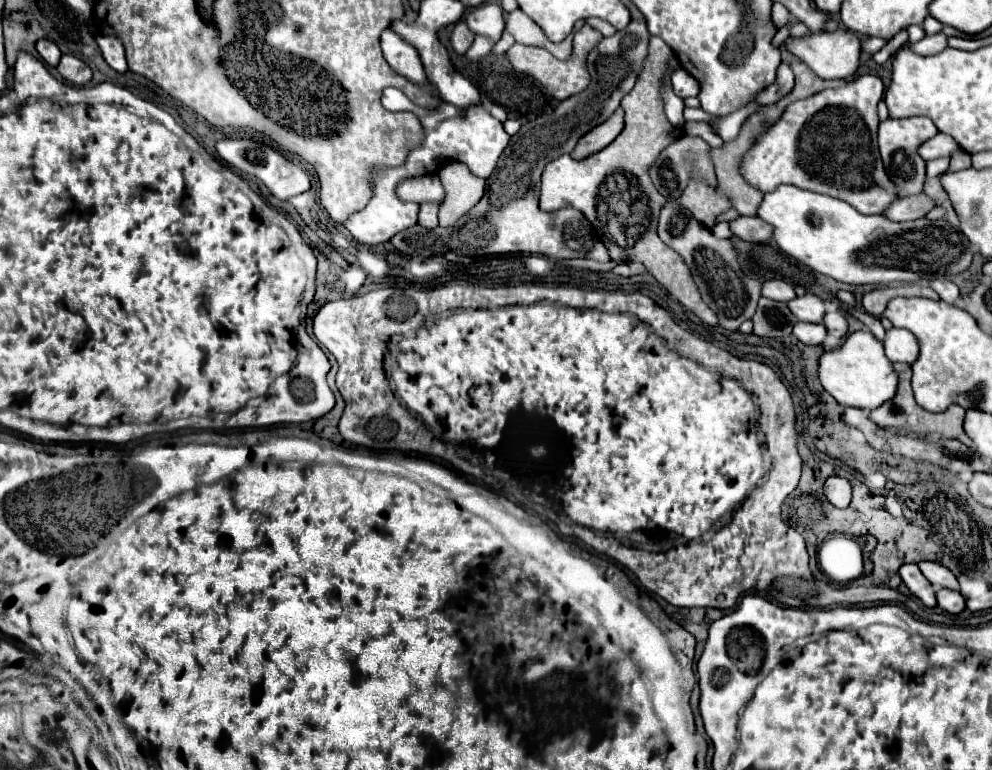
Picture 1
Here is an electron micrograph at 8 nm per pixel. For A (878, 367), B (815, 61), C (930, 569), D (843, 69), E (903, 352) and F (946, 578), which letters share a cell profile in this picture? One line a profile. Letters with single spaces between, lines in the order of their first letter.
A
B D
C F
E

